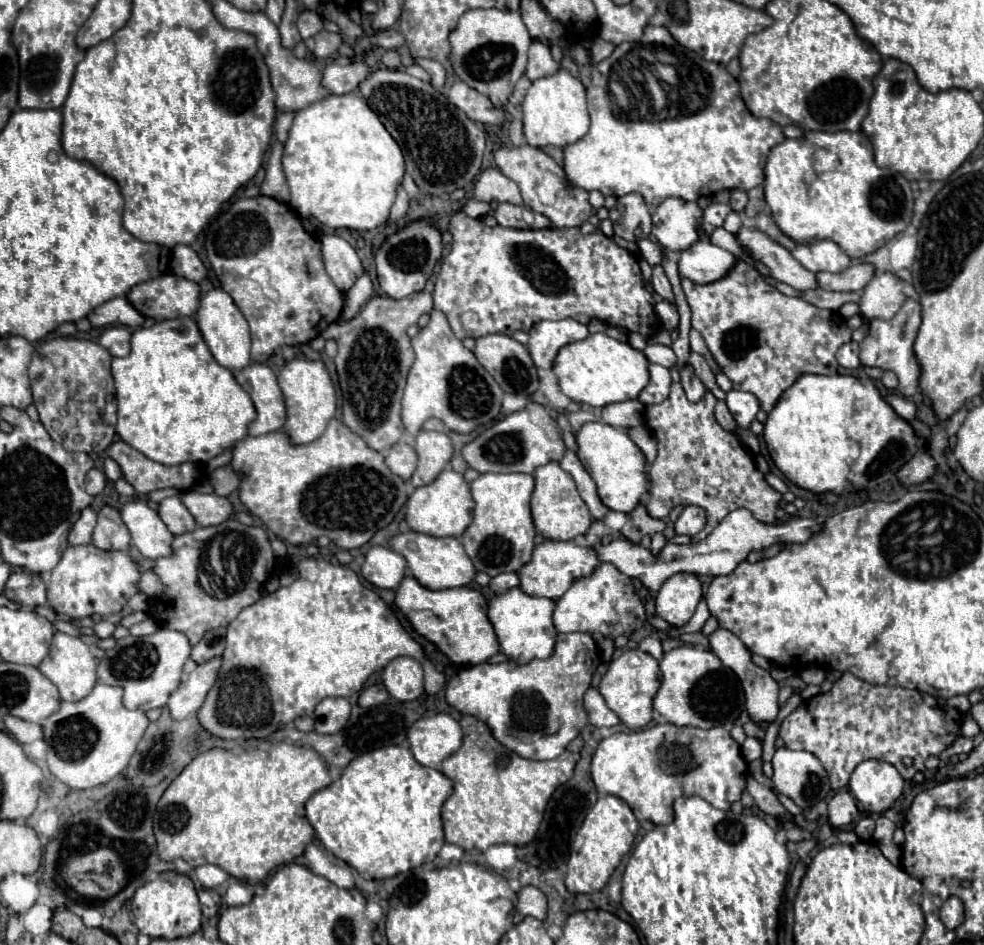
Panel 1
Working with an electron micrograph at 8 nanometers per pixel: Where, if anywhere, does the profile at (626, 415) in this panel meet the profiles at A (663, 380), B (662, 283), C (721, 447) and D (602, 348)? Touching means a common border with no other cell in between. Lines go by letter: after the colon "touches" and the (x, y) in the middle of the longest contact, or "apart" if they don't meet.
A: touches (641, 402)
B: apart
C: touches (643, 415)
D: touches (618, 401)

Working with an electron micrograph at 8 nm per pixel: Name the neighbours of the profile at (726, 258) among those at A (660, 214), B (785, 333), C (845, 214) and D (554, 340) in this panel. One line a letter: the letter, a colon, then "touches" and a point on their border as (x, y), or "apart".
A: touches (688, 246)
B: touches (711, 281)
C: apart
D: apart

